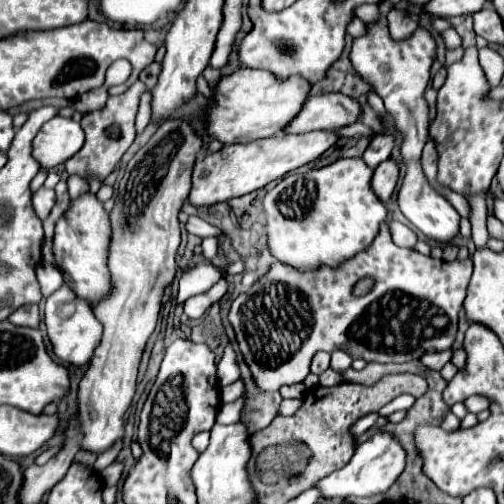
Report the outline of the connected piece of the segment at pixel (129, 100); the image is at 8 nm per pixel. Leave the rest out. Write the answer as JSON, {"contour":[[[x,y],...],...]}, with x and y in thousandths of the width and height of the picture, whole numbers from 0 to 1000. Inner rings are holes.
{"contour":[[[274,159],[246,187],[218,190],[202,218],[175,222],[175,226],[163,230],[159,250],[163,250],[163,258],[171,266],[171,278],[167,278],[167,290],[159,294],[159,306],[147,306],[143,313],[135,313],[135,321],[127,321],[135,345],[155,345],[163,353],[175,349],[175,345],[194,345],[206,357],[230,333],[242,306],[266,282],[266,270],[270,270],[266,238],[270,238],[274,202],[278,202],[278,190],[282,190],[286,179],[290,179],[286,163]]]}

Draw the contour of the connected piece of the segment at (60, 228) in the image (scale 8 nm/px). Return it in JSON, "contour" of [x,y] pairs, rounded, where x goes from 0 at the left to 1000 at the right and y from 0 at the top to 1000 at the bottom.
{"contour":[[[171,381],[139,397],[135,417],[111,440],[107,508],[127,536],[127,556],[135,560],[135,567],[151,579],[151,587],[171,591],[183,607],[198,599],[198,591],[214,583],[214,575],[222,571],[210,528],[214,480],[218,480],[218,437],[190,385]]]}

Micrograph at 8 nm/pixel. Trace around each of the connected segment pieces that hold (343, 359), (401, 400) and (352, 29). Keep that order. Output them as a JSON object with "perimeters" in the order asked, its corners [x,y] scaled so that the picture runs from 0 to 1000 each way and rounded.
{"perimeters":[[[[667,694],[659,698],[659,718],[655,718],[655,730],[667,734],[667,738],[683,738],[687,730],[694,730],[698,722],[698,710],[690,702],[683,702],[679,694]]],[[[798,782],[798,786],[782,790],[778,798],[770,798],[766,806],[758,806],[758,810],[750,813],[750,825],[770,825],[770,821],[778,821],[778,817],[786,817],[786,813],[813,813],[817,802],[821,802],[821,794],[825,794],[821,786]]],[[[700,32],[694,48],[688,52],[688,65],[708,75],[722,69],[728,62],[726,48],[708,32]]]]}

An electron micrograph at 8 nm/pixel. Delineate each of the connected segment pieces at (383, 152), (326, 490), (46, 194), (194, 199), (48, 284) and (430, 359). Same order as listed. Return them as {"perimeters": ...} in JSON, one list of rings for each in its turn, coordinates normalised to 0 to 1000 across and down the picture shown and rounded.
{"perimeters":[[[[742,266],[718,313],[734,333],[746,333],[754,321],[774,313],[778,294],[782,294],[782,270],[774,270],[774,266]]],[[[746,861],[730,877],[714,881],[710,893],[702,897],[698,913],[627,956],[627,968],[635,972],[639,988],[687,988],[687,984],[742,984],[742,980],[762,980],[794,944],[802,933],[802,893],[790,881],[786,869],[770,861]]],[[[83,369],[83,373],[75,373],[75,377],[63,385],[67,417],[71,417],[71,425],[75,425],[83,437],[95,429],[99,413],[107,409],[107,401],[111,401],[111,385],[107,385],[107,377],[103,377],[103,373]]],[[[635,258],[615,266],[567,266],[552,274],[520,274],[516,282],[444,290],[440,298],[409,306],[401,317],[389,317],[389,329],[381,337],[381,377],[373,385],[373,405],[425,409],[433,401],[496,385],[512,373],[524,373],[540,357],[552,357],[563,345],[619,321],[667,282],[671,270],[663,262]]],[[[79,520],[79,528],[71,532],[71,544],[75,544],[75,560],[83,567],[83,587],[95,591],[107,575],[115,575],[123,567],[123,544],[95,520]]],[[[885,694],[885,698],[861,698],[861,702],[841,702],[841,706],[833,710],[833,718],[837,718],[845,730],[853,730],[853,734],[877,734],[877,726],[881,726],[889,714],[893,714],[893,694]]]]}

